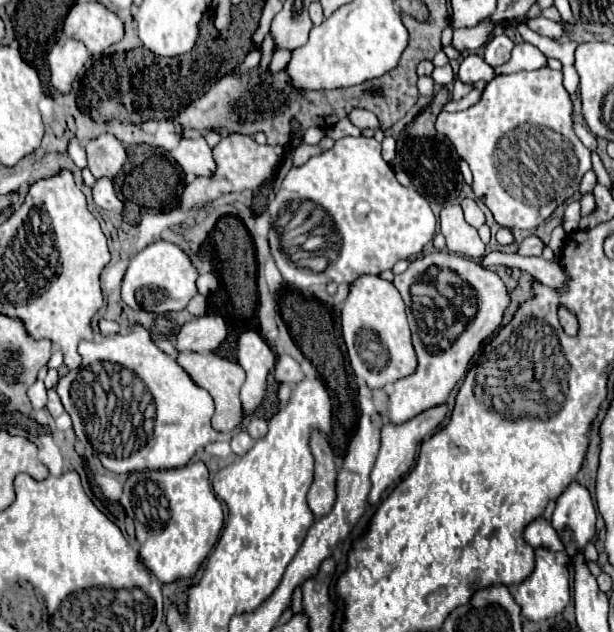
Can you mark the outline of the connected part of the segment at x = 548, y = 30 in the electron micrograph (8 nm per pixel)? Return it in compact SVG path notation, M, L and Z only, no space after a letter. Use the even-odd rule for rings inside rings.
M535 18L535 20L529 20L529 28L541 36L549 36L553 40L559 40L563 34L567 34L563 20L555 22L555 20L547 20L547 18Z

